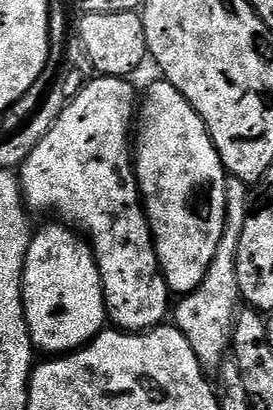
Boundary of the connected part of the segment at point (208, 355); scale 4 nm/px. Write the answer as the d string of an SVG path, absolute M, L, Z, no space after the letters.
M232 177L226 178L225 196L227 197L227 205L225 206L225 228L223 229L223 237L219 241L219 249L207 269L207 277L203 277L203 281L191 294L182 295L176 300L175 310L171 315L172 322L181 330L183 337L187 337L187 341L191 343L191 349L195 351L195 357L201 367L205 369L213 366L213 368L216 368L226 358L227 352L231 347L233 320L239 310L239 296L241 294L239 281L237 280L237 249L239 247L239 237L243 231L243 221L249 215L249 208L251 206L250 196L248 194L245 196L245 191L247 191L246 183Z

